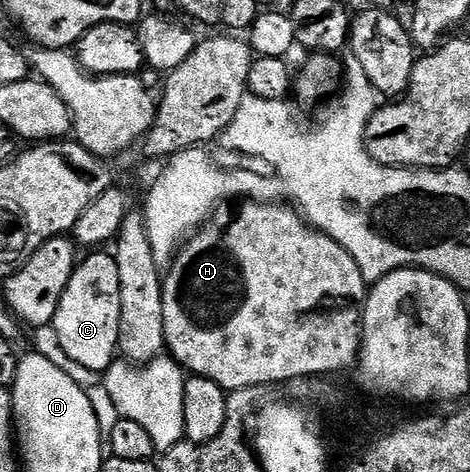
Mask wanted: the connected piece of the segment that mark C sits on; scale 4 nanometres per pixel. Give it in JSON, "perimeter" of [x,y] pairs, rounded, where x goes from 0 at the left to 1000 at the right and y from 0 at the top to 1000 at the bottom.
{"perimeter":[[[198,532],[181,555],[155,572],[151,591],[126,633],[126,650],[109,682],[130,739],[147,765],[172,782],[221,792],[240,771],[249,748],[249,695],[253,693],[253,574],[238,542],[223,532]]]}

